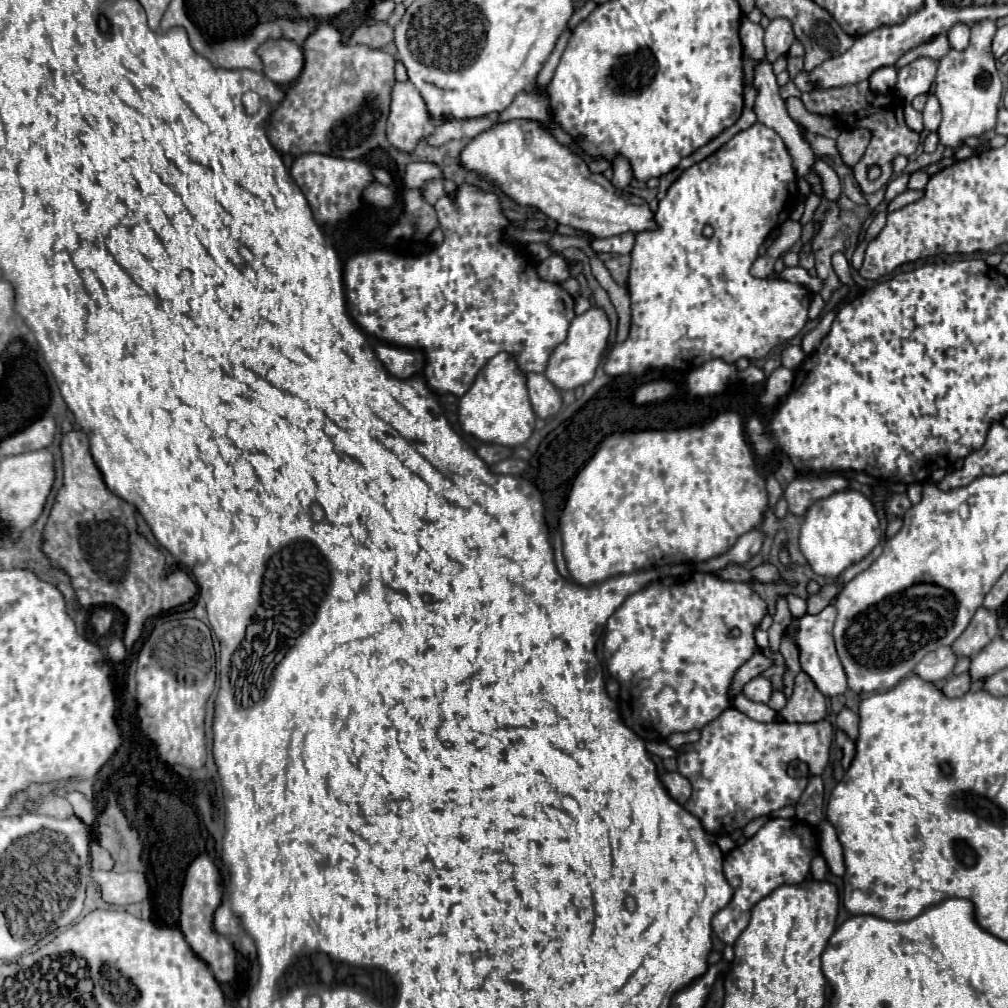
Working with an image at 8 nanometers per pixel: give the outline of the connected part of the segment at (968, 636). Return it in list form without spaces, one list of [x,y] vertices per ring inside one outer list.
[[[980,607],[972,623],[966,627],[966,631],[954,641],[952,651],[956,657],[974,657],[998,635],[1000,635],[1000,629],[998,629],[996,615]]]

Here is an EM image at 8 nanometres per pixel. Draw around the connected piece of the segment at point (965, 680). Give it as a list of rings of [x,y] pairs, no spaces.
[[[962,673],[962,675],[958,675],[958,677],[952,677],[952,679],[948,679],[948,681],[942,685],[942,693],[944,693],[946,697],[950,697],[950,699],[962,697],[968,689],[970,689],[970,677],[968,677],[968,673]]]

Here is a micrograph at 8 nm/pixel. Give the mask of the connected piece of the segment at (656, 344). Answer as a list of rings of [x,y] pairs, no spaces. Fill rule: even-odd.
[[[754,123],[750,129],[736,133],[716,153],[682,171],[658,203],[654,215],[656,229],[636,235],[628,277],[632,325],[628,339],[616,343],[608,355],[604,373],[634,377],[642,377],[646,369],[676,369],[688,373],[710,359],[722,359],[726,363],[736,363],[740,357],[762,359],[774,347],[794,339],[808,321],[812,291],[800,283],[788,283],[778,277],[756,279],[750,275],[750,267],[768,233],[790,217],[796,201],[798,181],[792,157],[780,135],[762,123]],[[706,225],[714,227],[710,239],[702,235]]]

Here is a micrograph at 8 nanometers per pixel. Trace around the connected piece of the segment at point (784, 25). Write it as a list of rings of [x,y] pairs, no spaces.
[[[784,17],[772,19],[768,29],[766,29],[766,37],[764,37],[764,45],[766,45],[766,59],[768,61],[776,61],[780,55],[786,55],[790,45],[794,43],[796,35],[792,31],[792,23]]]

